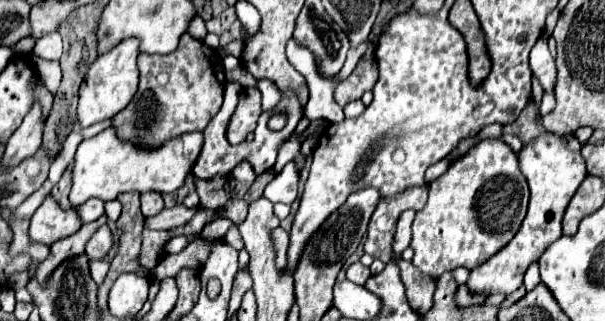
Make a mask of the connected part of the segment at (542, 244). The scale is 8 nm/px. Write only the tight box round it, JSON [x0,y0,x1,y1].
[468,132,586,294]

